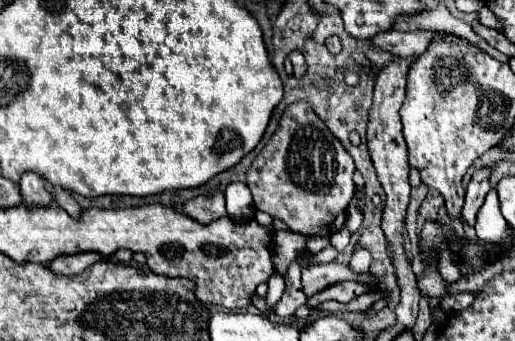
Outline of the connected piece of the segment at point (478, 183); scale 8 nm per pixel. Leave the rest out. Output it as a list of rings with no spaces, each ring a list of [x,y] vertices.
[[[483,167],[479,171],[475,171],[475,175],[469,181],[467,187],[467,197],[465,197],[465,207],[463,207],[463,221],[467,225],[475,225],[477,219],[477,211],[481,209],[487,191],[491,189],[489,185],[489,167]]]

